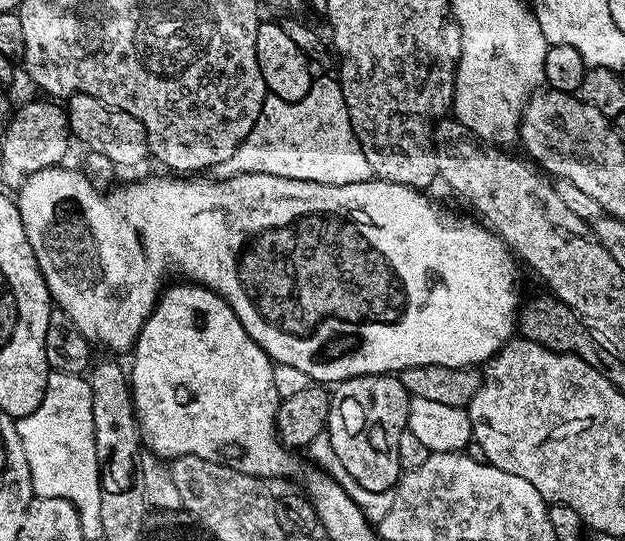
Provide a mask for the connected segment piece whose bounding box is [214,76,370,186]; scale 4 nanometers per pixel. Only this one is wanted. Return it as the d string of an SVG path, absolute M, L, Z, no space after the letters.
M328 76L313 79L310 90L306 94L306 98L289 102L278 98L277 96L269 95L264 99L262 106L262 114L258 114L258 122L254 122L254 130L250 130L250 134L246 134L246 138L242 142L242 146L238 146L238 150L234 150L234 154L230 158L226 158L226 162L222 162L214 170L217 177L223 178L226 176L237 176L245 172L246 174L278 174L278 178L298 178L299 180L309 180L310 182L322 182L323 184L333 184L334 186L342 186L350 182L358 182L359 180L369 179L370 173L368 163L366 162L366 154L362 154L362 146L358 146L358 138L354 134L354 130L350 126L350 114L346 110L346 102L342 98L342 90L340 89L339 79Z

